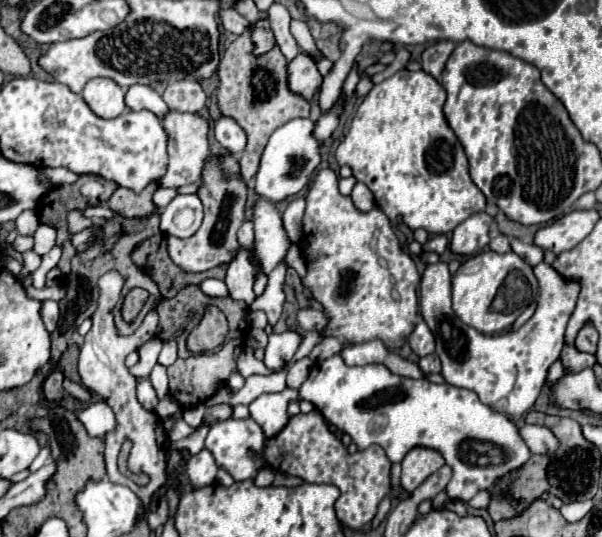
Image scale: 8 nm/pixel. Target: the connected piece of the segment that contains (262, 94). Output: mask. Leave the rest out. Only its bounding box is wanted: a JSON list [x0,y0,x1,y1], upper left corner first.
[216,31,310,185]

